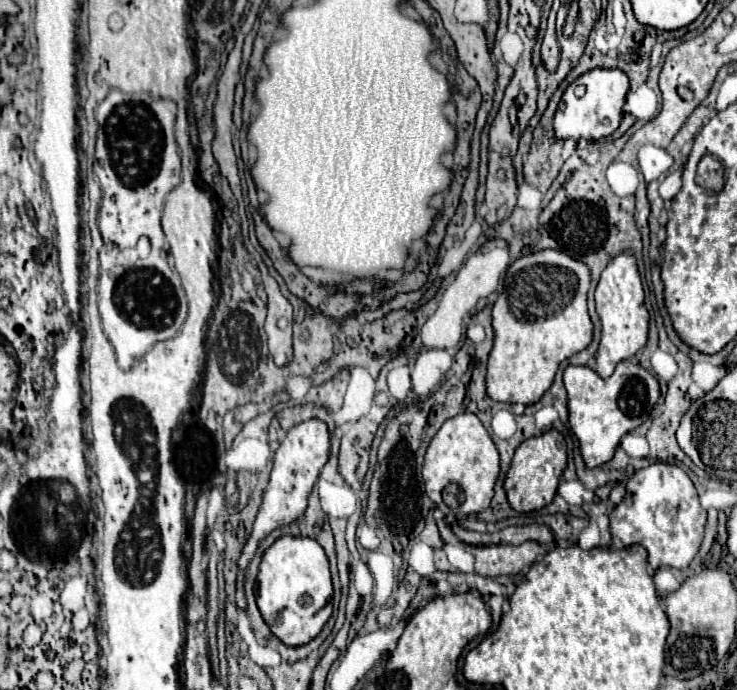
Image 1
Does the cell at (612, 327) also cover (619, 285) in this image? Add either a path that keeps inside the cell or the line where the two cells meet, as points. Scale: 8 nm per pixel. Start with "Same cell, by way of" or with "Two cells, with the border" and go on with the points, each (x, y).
Same cell, by way of (625, 303)

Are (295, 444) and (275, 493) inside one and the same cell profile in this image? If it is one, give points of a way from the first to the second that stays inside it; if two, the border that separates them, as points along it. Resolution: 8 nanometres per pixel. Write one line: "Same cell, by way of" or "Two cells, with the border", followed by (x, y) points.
Same cell, by way of (282, 469)

